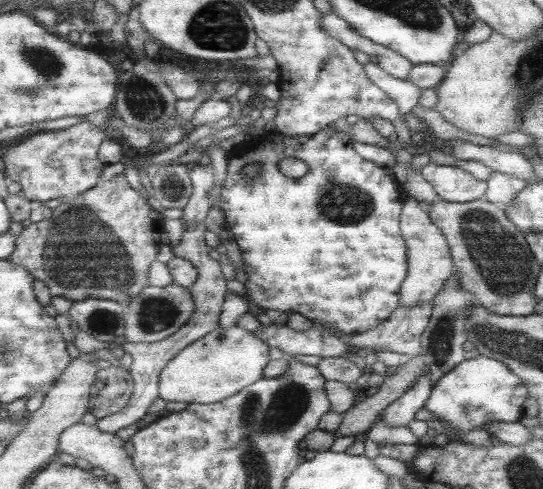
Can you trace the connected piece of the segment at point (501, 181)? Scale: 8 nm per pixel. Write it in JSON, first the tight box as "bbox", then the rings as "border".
{"bbox":[482,172,526,209],"border":[[[491,172],[486,181],[486,192],[482,197],[504,209],[525,186],[526,181],[521,178],[506,173]]]}

